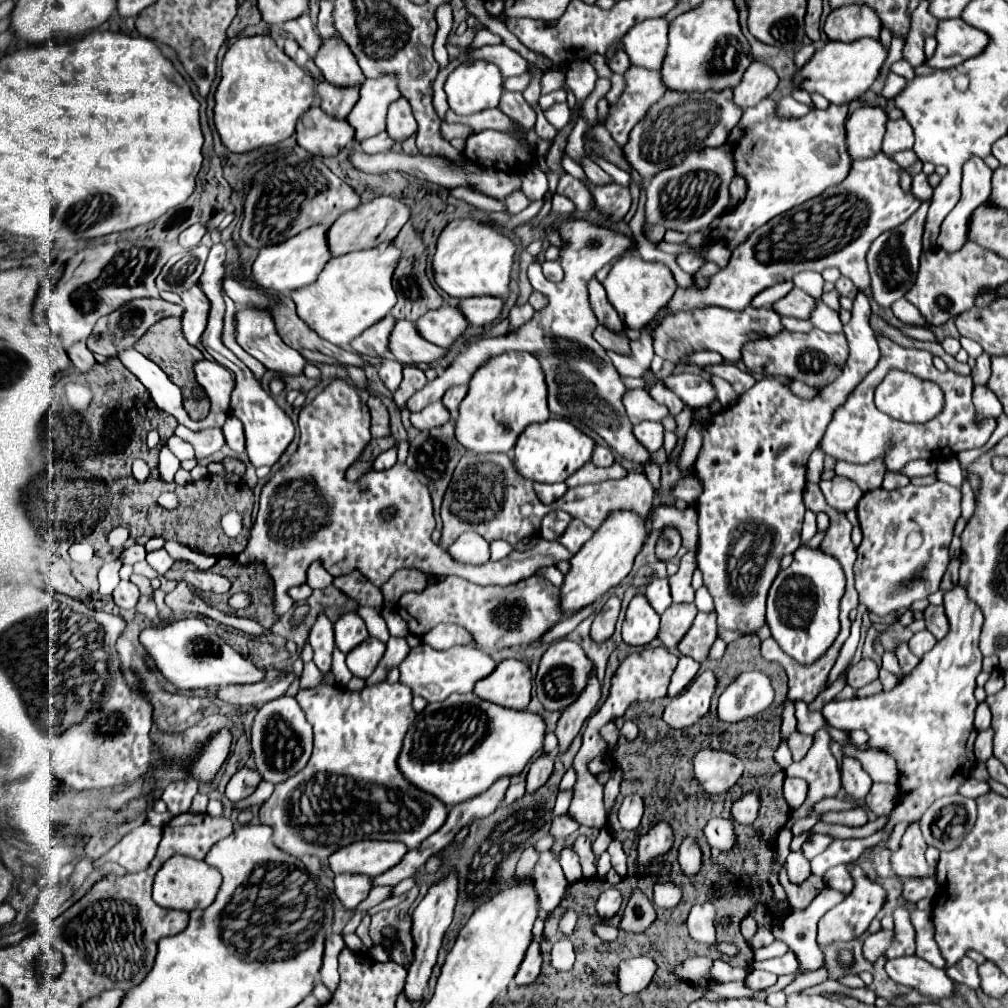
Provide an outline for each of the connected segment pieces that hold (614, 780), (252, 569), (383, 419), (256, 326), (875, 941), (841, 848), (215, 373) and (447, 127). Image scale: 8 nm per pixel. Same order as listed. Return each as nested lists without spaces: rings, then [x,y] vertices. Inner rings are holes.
[[[613,770],[609,782],[605,784],[605,810],[607,810],[607,814],[611,812],[611,808],[615,804],[615,798],[619,794],[619,784],[621,784],[621,772]]]
[[[229,556],[219,560],[219,564],[221,566],[227,564],[227,568],[219,570],[219,574],[231,580],[231,590],[227,592],[227,596],[233,596],[235,592],[247,592],[251,596],[249,608],[239,610],[235,614],[245,618],[255,618],[259,620],[261,626],[271,628],[279,620],[279,614],[273,608],[273,580],[269,578],[265,566],[263,564],[243,566]]]
[[[371,398],[367,401],[367,407],[371,416],[370,433],[372,438],[381,438],[391,434],[389,412],[379,398]]]
[[[247,306],[247,308],[235,312],[235,340],[245,352],[249,352],[253,358],[257,358],[267,370],[273,370],[277,374],[299,374],[299,372],[303,372],[303,366],[305,366],[303,356],[297,350],[289,348],[279,338],[275,324],[273,324],[273,318],[271,318],[271,312],[267,312],[263,308]]]
[[[879,930],[875,934],[869,934],[865,944],[863,944],[863,956],[869,962],[875,962],[875,958],[879,958],[887,952],[893,934],[895,934],[895,930]]]
[[[955,586],[945,594],[945,612],[951,624],[949,634],[923,656],[919,666],[905,676],[893,690],[879,692],[867,698],[831,700],[822,708],[823,718],[829,726],[845,730],[863,728],[871,736],[871,744],[887,748],[899,764],[901,794],[885,830],[861,839],[834,839],[831,846],[811,860],[811,872],[823,876],[829,868],[845,862],[855,862],[865,848],[875,846],[889,838],[889,832],[899,822],[913,822],[941,796],[957,794],[957,788],[967,778],[975,756],[973,742],[977,730],[973,726],[977,700],[973,696],[975,678],[981,672],[979,632],[983,626],[983,612],[973,600],[967,600],[967,590]]]
[[[201,360],[197,362],[197,380],[199,380],[199,386],[205,390],[205,394],[211,400],[211,412],[205,420],[199,420],[199,422],[193,422],[185,416],[185,422],[189,422],[193,430],[221,428],[227,420],[229,396],[235,388],[233,374],[213,360]]]
[[[443,124],[441,130],[443,130],[443,136],[447,140],[451,140],[451,138],[467,138],[471,134],[471,128],[467,128],[463,124]]]

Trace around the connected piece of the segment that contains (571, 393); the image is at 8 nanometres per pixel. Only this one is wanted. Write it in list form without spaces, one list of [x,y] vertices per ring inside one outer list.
[[[557,220],[553,224],[553,230],[559,230],[566,244],[560,252],[560,263],[564,269],[564,278],[561,282],[553,284],[545,280],[541,272],[541,264],[529,266],[529,282],[535,290],[543,292],[549,298],[549,304],[535,312],[531,322],[527,322],[523,328],[519,328],[513,334],[499,336],[499,338],[483,338],[473,344],[467,344],[465,350],[453,360],[449,368],[445,368],[433,382],[425,384],[419,392],[415,392],[407,400],[409,412],[419,412],[431,402],[437,402],[443,398],[445,390],[467,384],[473,376],[473,372],[491,356],[503,354],[507,350],[527,350],[535,354],[543,366],[547,388],[549,388],[549,410],[555,416],[561,416],[573,424],[581,424],[587,428],[593,428],[617,454],[621,454],[625,460],[645,464],[651,454],[639,444],[631,432],[633,424],[627,420],[625,408],[623,408],[623,392],[627,392],[619,372],[615,372],[615,366],[611,364],[609,356],[605,354],[603,346],[593,338],[593,330],[597,326],[597,318],[589,306],[587,285],[594,277],[597,270],[601,270],[605,264],[609,264],[613,258],[621,256],[633,242],[625,234],[619,234],[615,230],[593,226],[587,220]]]

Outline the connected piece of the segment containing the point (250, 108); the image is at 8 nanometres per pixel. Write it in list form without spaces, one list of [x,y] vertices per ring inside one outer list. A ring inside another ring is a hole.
[[[269,36],[239,38],[227,50],[221,64],[221,82],[215,90],[215,128],[223,146],[235,154],[245,154],[263,146],[275,146],[295,132],[299,116],[307,112],[315,100],[313,78],[303,68],[299,68]]]

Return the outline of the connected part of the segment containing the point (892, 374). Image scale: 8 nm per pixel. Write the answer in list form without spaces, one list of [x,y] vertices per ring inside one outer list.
[[[889,370],[875,390],[874,402],[878,410],[895,420],[923,424],[933,420],[943,410],[943,390],[935,382],[919,380],[917,376],[911,376],[909,372]]]

